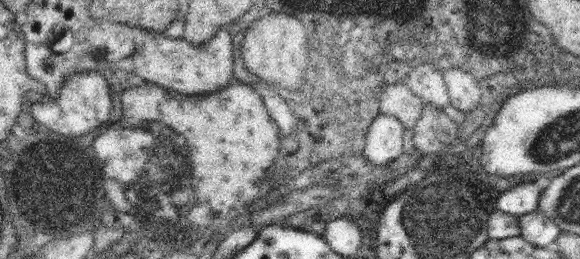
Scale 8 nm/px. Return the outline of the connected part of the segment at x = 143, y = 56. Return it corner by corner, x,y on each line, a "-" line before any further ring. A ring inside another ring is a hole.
221,28
209,42
195,48
183,38
167,40
161,34
147,32
145,44
141,50
135,50
133,58
133,74
141,76
147,84
161,86
163,90
175,90
189,96
211,96
219,90
227,88
233,78
233,56
231,56
231,36
229,28

